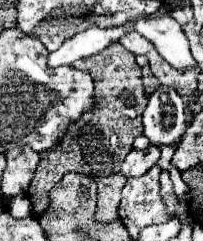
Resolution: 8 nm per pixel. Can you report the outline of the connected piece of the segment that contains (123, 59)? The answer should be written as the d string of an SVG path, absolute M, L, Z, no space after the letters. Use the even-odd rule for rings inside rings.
M119 42L111 44L109 48L91 58L77 60L71 66L91 72L95 80L95 104L89 112L83 112L81 118L65 130L63 138L55 144L55 148L39 154L41 160L27 190L27 198L33 206L31 218L39 218L43 214L43 208L49 206L49 190L55 186L55 182L61 180L65 172L81 172L89 174L97 182L99 198L95 220L107 224L119 218L117 208L121 200L121 188L127 182L125 176L121 176L119 166L133 150L133 140L143 134L141 114L147 106L147 96L143 92L141 68L137 66L135 56L127 52Z

